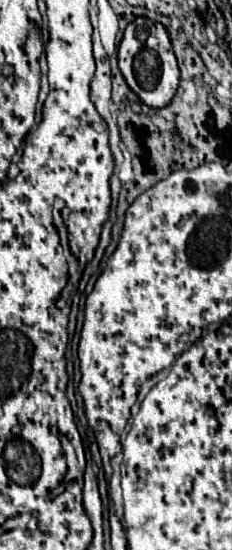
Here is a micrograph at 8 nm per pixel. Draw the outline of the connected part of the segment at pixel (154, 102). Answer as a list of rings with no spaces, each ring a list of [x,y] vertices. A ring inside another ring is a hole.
[[[139,17],[135,23],[127,25],[123,41],[119,45],[119,69],[131,91],[137,93],[139,99],[153,109],[167,107],[179,87],[179,67],[169,35],[161,23],[145,17]]]

